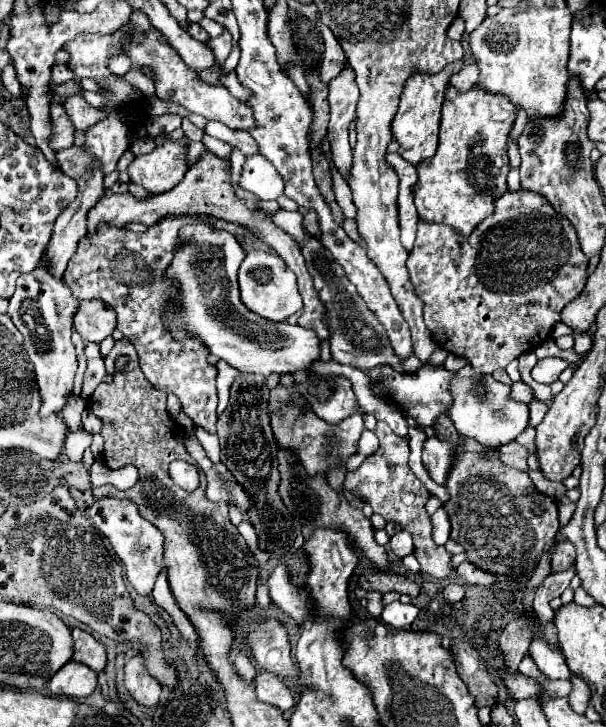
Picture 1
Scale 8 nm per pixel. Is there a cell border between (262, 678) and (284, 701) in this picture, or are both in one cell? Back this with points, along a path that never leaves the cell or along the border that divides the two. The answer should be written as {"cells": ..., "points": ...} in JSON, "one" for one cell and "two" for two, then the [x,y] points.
{"cells":"one","points":[[273,690]]}

